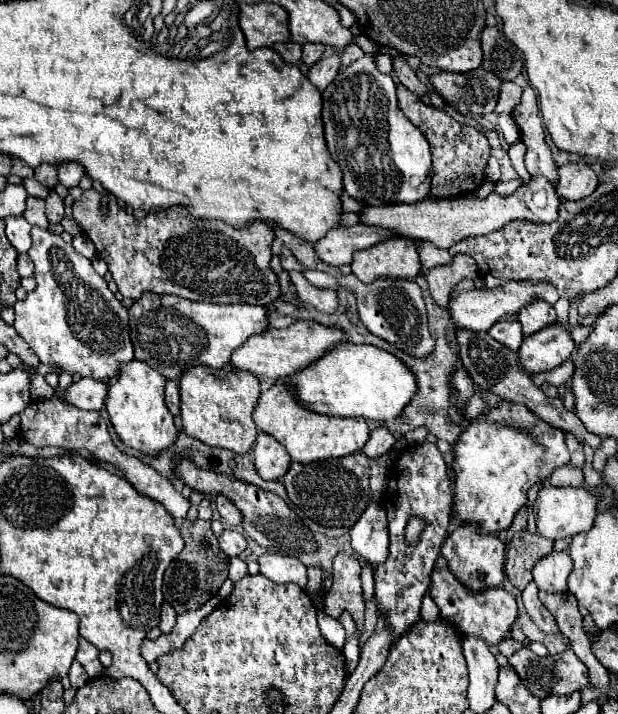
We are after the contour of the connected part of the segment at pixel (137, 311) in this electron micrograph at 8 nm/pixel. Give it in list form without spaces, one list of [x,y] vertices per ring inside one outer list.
[[[144,292],[128,312],[134,358],[150,364],[168,380],[178,380],[186,368],[200,364],[210,368],[228,366],[234,350],[270,326],[268,306],[190,302],[180,296],[160,296],[154,292]]]

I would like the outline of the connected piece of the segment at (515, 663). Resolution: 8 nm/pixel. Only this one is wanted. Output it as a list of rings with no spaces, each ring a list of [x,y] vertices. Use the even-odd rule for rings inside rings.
[[[526,646],[518,652],[514,652],[508,658],[510,666],[518,672],[518,676],[522,678],[524,686],[538,698],[546,698],[552,694],[570,694],[570,692],[582,692],[584,688],[592,686],[590,676],[588,676],[588,668],[582,664],[582,660],[572,652],[566,650],[564,654],[556,654],[556,656],[546,656],[546,658],[538,658],[534,652],[530,652]]]

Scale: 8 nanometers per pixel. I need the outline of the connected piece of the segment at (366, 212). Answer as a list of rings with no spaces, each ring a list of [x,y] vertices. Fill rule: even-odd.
[[[532,176],[528,184],[524,184],[510,196],[490,194],[484,200],[480,200],[478,196],[458,196],[444,200],[424,198],[414,204],[396,204],[386,208],[364,206],[360,210],[360,224],[374,224],[374,228],[386,228],[402,238],[410,238],[416,242],[424,240],[436,244],[438,248],[450,248],[454,242],[468,236],[494,234],[512,220],[550,224],[558,218],[558,210],[560,210],[560,196],[556,194],[556,188],[544,176]]]

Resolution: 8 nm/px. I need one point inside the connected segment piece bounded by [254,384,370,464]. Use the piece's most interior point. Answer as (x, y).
(307, 436)

